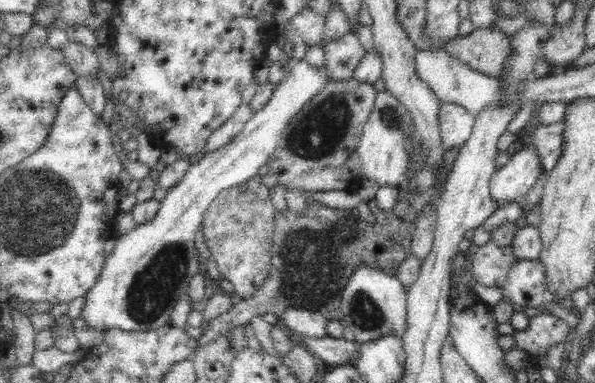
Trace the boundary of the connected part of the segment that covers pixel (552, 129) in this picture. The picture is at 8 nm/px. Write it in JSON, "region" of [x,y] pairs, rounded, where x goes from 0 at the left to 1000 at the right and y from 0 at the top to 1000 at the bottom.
{"region":[[[950,308],[931,324],[908,324],[892,337],[896,384],[908,410],[911,441],[924,449],[945,402],[945,347],[950,337]]]}

